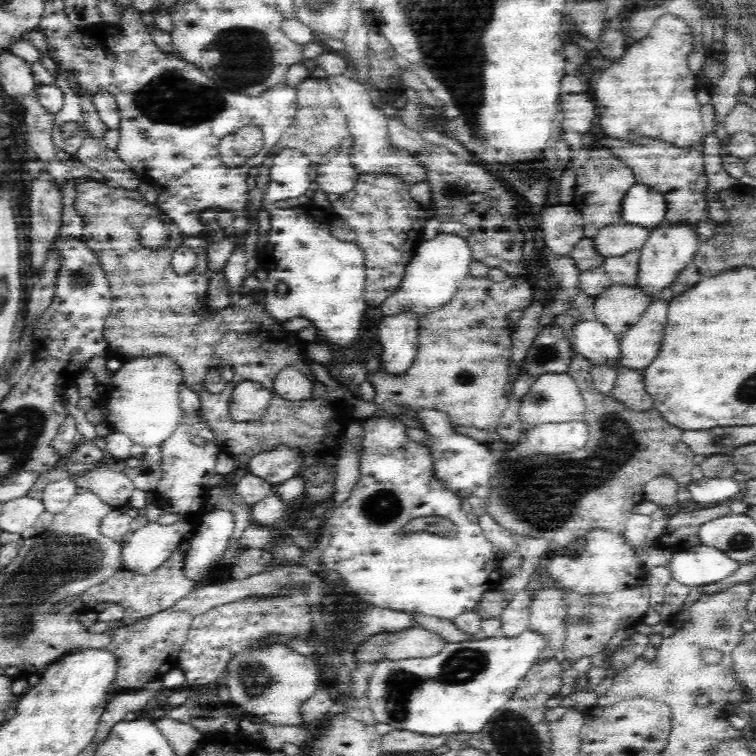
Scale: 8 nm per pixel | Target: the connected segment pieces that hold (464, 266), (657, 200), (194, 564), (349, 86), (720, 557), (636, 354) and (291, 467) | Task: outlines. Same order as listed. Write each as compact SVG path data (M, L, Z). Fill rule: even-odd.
M446 234L436 236L426 244L418 244L414 258L410 258L410 266L406 266L406 274L398 284L398 290L394 290L394 294L390 294L390 298L380 306L382 314L384 316L410 314L414 316L414 320L436 314L436 310L442 310L442 306L448 306L454 300L466 278L470 278L470 266L472 254L464 238Z
M634 184L622 198L620 222L656 230L660 224L664 224L666 212L668 212L668 202L664 194L652 190L650 186Z
M228 508L208 510L196 532L190 536L190 550L184 560L184 576L200 582L224 556L234 534L236 516Z
M332 76L328 78L332 94L338 102L338 106L342 108L346 120L348 120L348 132L352 138L352 148L350 148L350 164L354 166L354 172L360 176L382 176L382 174L394 174L398 178L398 182L412 190L414 186L428 182L428 168L426 164L410 150L398 148L392 144L390 140L390 130L388 130L388 122L382 116L380 110L376 110L376 106L370 100L370 94L362 84L358 84L354 80L354 76Z
M696 546L674 554L670 574L686 586L706 586L732 576L742 564L712 546Z
M656 300L646 308L642 320L620 338L620 366L644 372L656 358L662 346L666 324L666 302Z
M278 446L268 452L256 454L250 460L250 474L270 482L272 486L280 486L282 482L300 474L304 464L304 454L292 446Z

